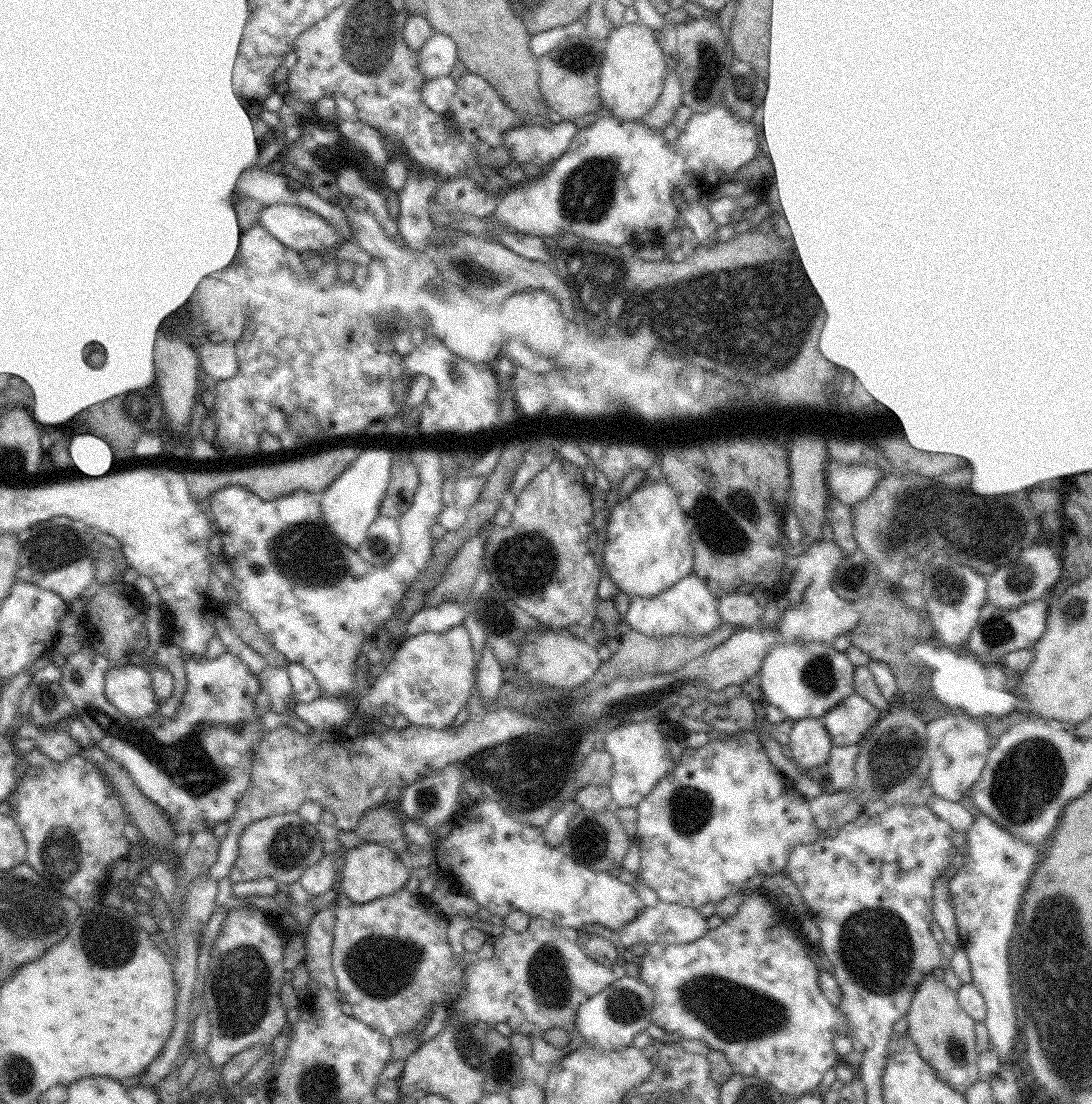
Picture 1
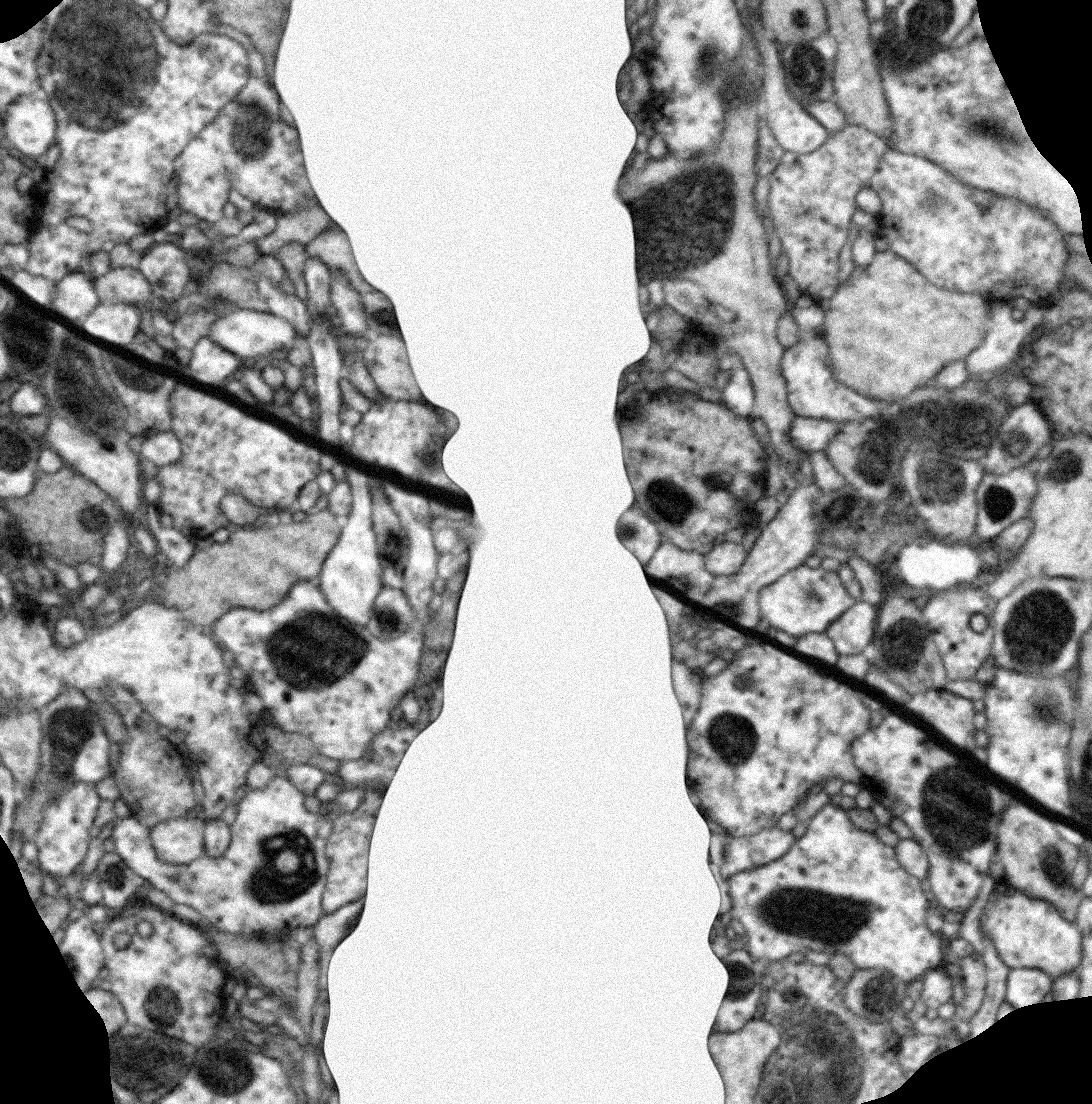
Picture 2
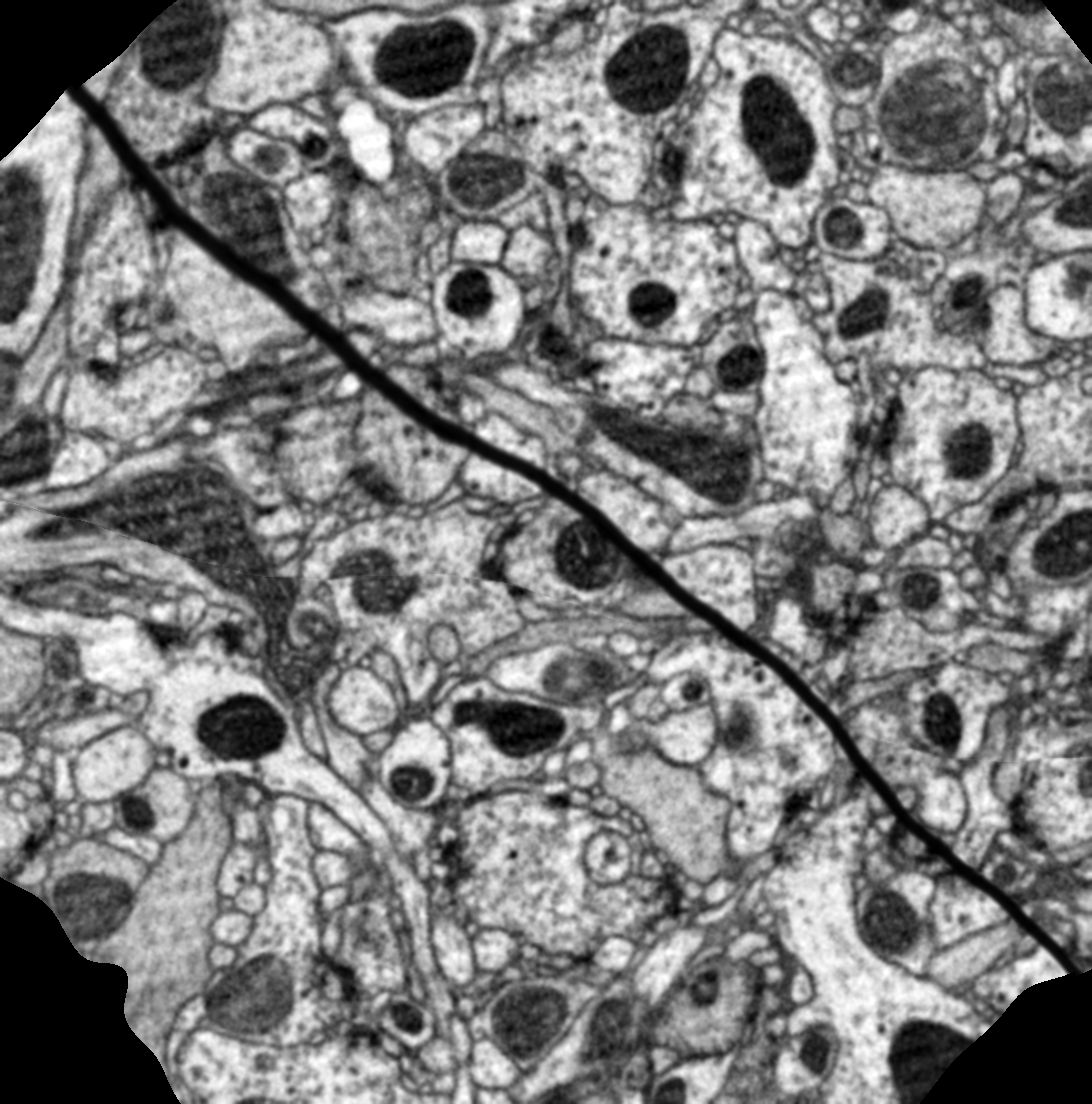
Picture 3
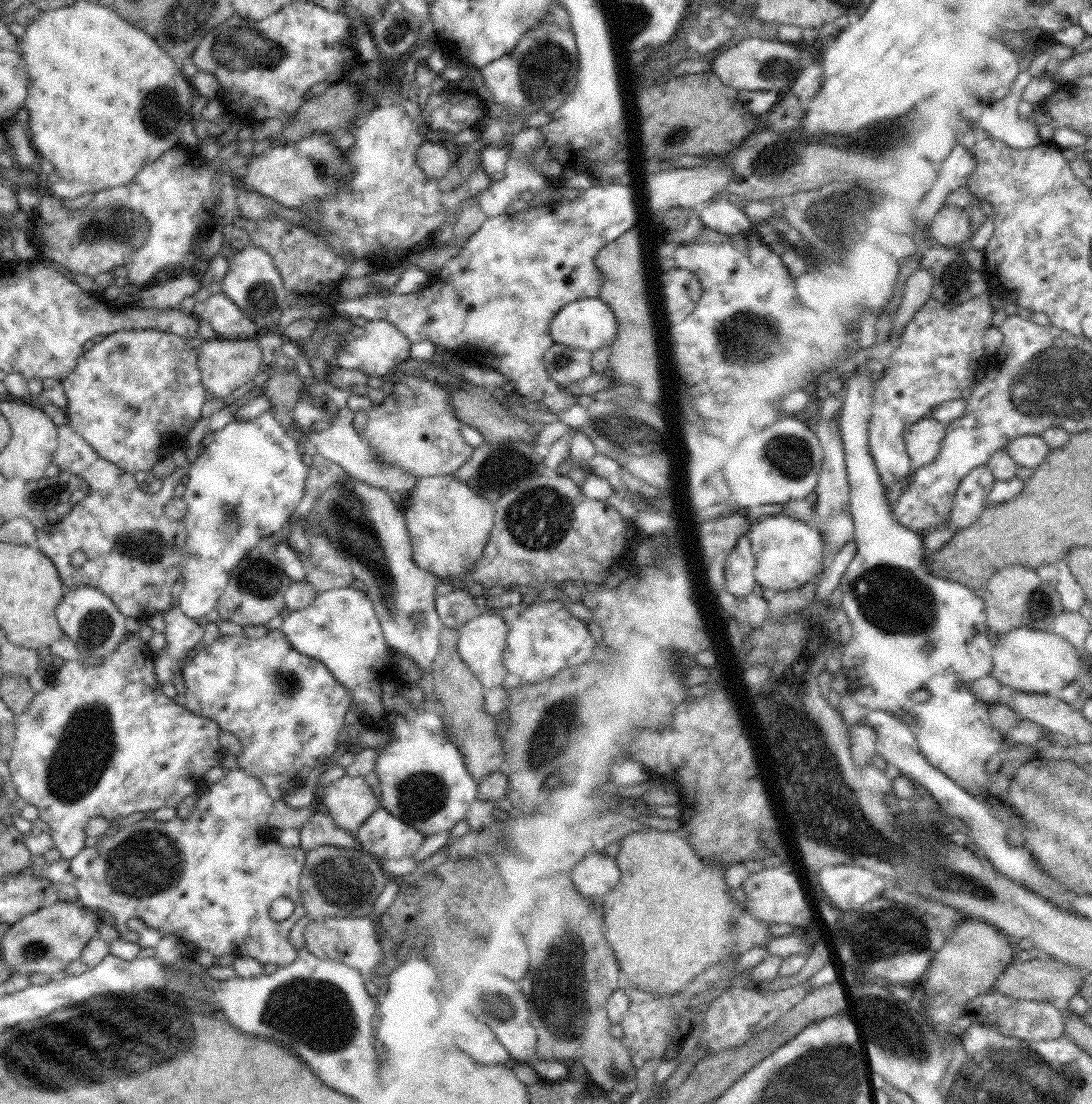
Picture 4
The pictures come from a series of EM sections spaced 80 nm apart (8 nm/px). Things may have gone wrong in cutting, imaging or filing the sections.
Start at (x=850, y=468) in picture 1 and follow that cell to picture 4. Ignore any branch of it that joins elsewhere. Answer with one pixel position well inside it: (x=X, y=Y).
(x=595, y=874)

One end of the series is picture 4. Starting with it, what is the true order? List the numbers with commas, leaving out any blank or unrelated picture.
4, 3, 1, 2

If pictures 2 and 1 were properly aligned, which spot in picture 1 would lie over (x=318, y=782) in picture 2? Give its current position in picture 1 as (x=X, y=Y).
(x=274, y=681)

